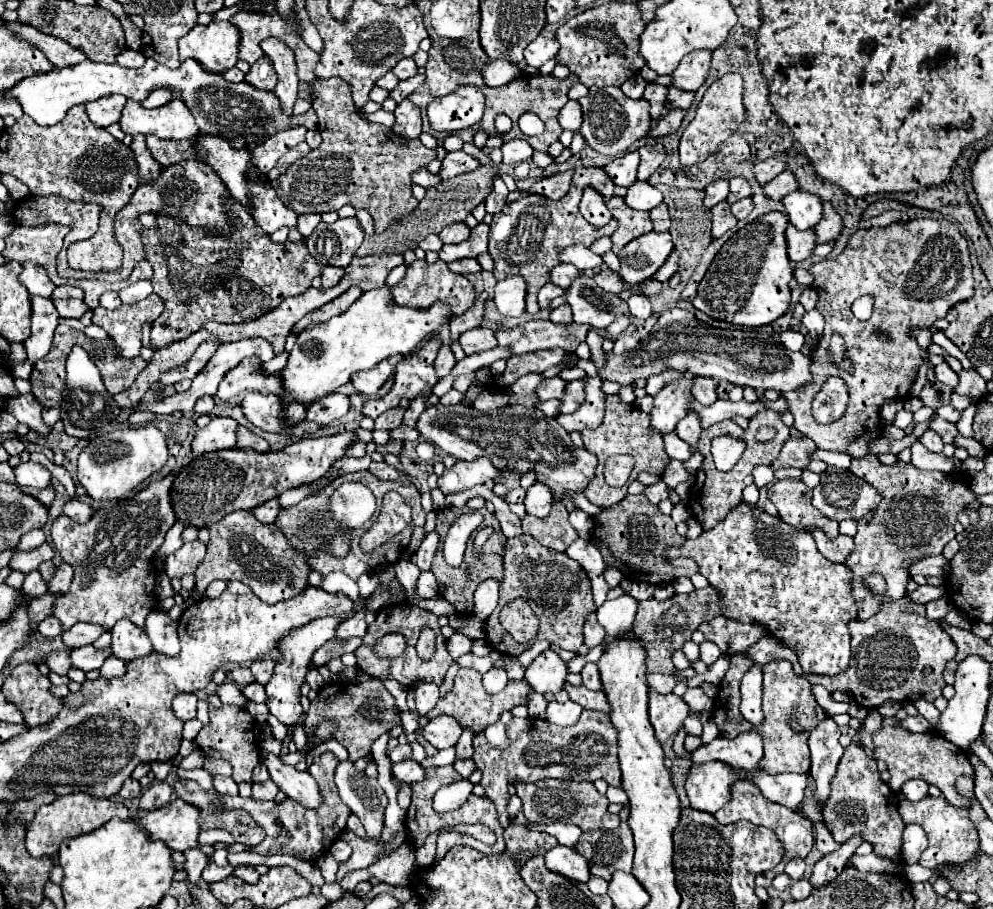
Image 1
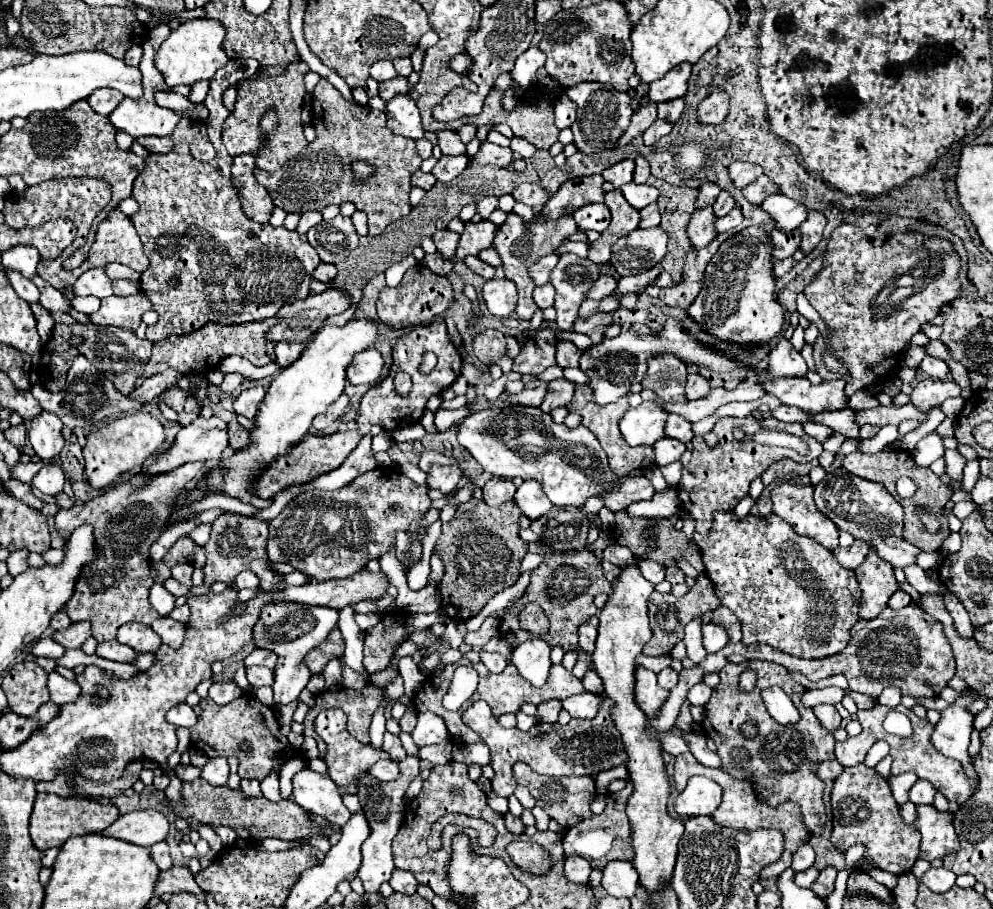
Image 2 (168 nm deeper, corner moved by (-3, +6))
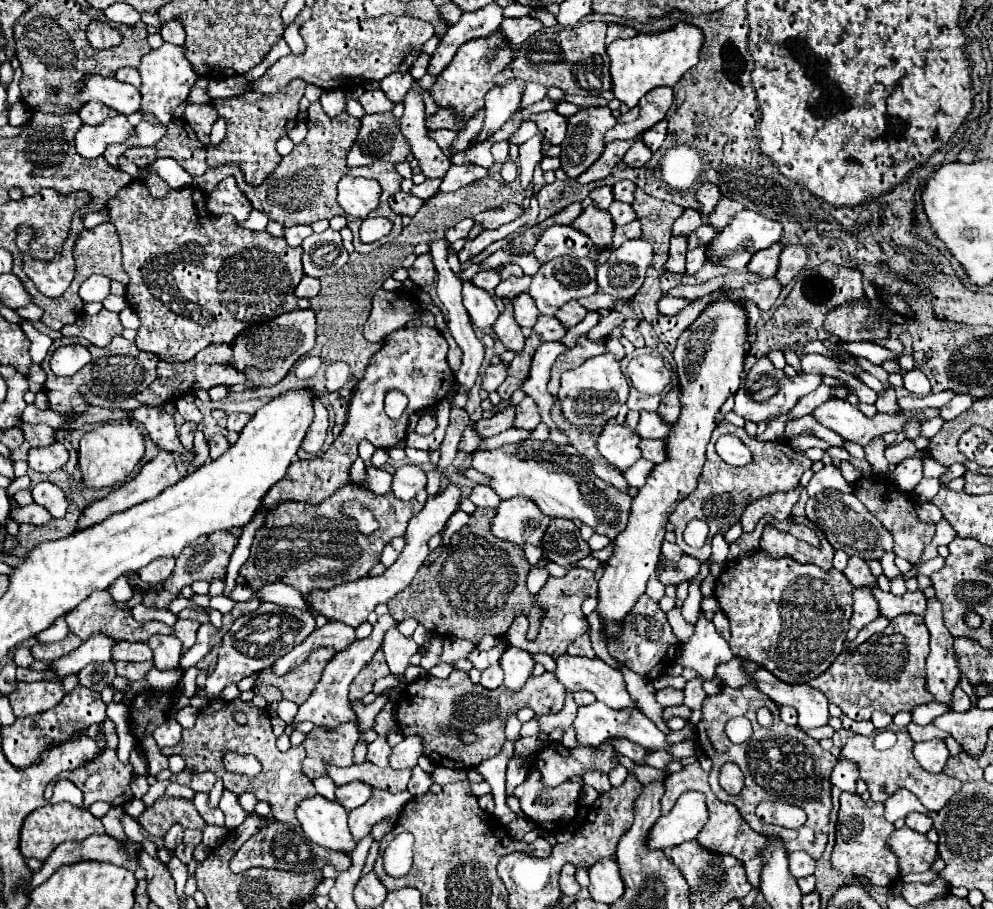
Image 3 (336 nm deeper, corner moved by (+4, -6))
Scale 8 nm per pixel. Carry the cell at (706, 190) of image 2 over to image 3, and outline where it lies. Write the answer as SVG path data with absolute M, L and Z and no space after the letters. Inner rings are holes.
M686 209L682 213L680 219L676 219L674 227L672 227L672 233L686 233L690 235L692 231L696 231L700 225L702 225L702 215L696 211L696 209Z

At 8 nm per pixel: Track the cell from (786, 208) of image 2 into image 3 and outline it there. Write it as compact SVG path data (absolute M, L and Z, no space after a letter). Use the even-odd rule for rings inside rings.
M744 209L744 211L736 213L734 221L728 227L724 227L722 231L718 231L718 235L710 241L708 259L722 259L720 261L722 265L728 265L730 269L740 269L752 259L754 253L778 243L782 235L784 235L784 229L782 229L780 221L772 221L762 213Z

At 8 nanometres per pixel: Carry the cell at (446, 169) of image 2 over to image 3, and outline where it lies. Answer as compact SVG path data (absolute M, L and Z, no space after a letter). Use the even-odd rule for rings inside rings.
M426 179L424 183L414 185L410 193L414 193L416 197L422 197L422 199L426 201L426 199L430 199L432 195L438 193L438 189L440 189L440 181L442 181L442 179Z

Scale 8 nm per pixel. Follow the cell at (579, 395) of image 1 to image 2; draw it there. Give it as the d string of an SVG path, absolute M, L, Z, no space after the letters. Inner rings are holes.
M555 379L555 381L549 381L547 383L547 395L543 399L543 403L539 405L539 409L543 409L545 413L553 411L555 407L563 407L571 401L573 397L573 389L575 385L565 381L565 379Z

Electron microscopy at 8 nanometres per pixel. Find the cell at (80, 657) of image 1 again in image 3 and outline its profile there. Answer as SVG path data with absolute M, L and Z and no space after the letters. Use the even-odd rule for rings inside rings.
M112 661L116 667L116 673L120 677L126 677L130 681L138 681L146 675L146 671L152 667L152 663L124 663L124 661Z

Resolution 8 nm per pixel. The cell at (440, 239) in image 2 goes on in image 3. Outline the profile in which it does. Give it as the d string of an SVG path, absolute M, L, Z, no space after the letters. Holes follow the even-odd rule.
M424 253L424 255L418 255L418 259L414 261L414 265L408 269L408 275L410 279L418 285L418 287L424 287L424 285L430 285L436 277L436 267L432 263L432 255L430 253Z

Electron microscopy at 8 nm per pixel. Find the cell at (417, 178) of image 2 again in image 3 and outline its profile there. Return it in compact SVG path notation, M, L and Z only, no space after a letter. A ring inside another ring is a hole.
M398 191L396 195L390 197L390 207L398 215L410 215L412 217L420 209L422 203L424 201L420 197L414 197L412 193L404 193L404 191Z

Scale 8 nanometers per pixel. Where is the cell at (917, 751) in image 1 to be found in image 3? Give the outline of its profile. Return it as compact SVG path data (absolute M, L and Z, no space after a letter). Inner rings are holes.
M888 725L886 729L894 731L898 735L898 741L894 747L886 749L886 751L878 751L874 749L872 745L872 737L866 737L866 735L852 735L848 737L846 745L842 747L840 751L840 761L846 759L846 761L854 761L858 763L858 773L860 773L860 779L866 781L868 785L868 791L872 795L874 801L886 801L898 787L904 787L908 791L912 791L920 801L922 805L928 809L928 811L940 811L962 787L962 783L956 779L956 777L950 777L946 773L926 773L918 761L914 759L912 755L912 747L914 747L914 741L912 737L908 735L906 727L898 727L898 725Z

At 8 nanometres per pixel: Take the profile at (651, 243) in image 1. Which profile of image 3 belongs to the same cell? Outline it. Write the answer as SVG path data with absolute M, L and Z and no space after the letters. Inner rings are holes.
M632 239L612 249L608 261L598 267L600 291L618 299L630 299L642 287L652 259L652 245L644 239Z

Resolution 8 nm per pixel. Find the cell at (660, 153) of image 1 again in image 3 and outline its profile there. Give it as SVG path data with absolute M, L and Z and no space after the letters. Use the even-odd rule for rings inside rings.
M622 179L614 185L614 199L624 201L624 203L632 203L634 201L634 191L636 191L636 185L628 179Z

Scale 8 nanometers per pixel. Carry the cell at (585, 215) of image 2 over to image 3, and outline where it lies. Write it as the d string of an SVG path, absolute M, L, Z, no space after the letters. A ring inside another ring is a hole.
M552 225L542 235L534 247L534 255L540 263L548 263L554 257L570 255L570 257L584 257L588 255L594 243L588 241L588 235L574 229L572 225Z

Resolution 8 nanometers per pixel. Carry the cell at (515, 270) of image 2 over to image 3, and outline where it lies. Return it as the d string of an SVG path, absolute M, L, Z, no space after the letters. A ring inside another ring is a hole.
M502 299L504 303L504 311L500 315L500 319L496 321L496 325L492 325L494 335L512 351L520 351L524 347L524 335L520 325L514 319L514 305L510 299Z

